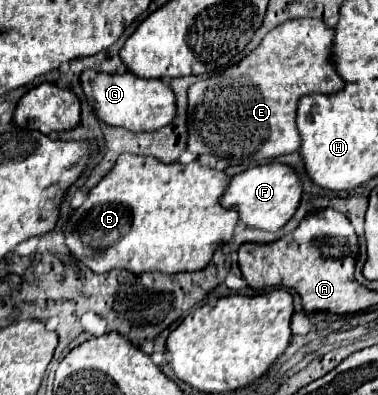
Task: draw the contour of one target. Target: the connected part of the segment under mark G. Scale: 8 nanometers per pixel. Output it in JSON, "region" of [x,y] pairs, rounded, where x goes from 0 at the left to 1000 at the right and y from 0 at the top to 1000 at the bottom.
{"region":[[[225,177],[214,187],[214,223],[225,248],[246,258],[246,278],[283,319],[336,324],[347,334],[399,334],[452,314],[463,294],[463,243],[431,203],[362,197],[347,182],[278,187],[257,177]]]}

